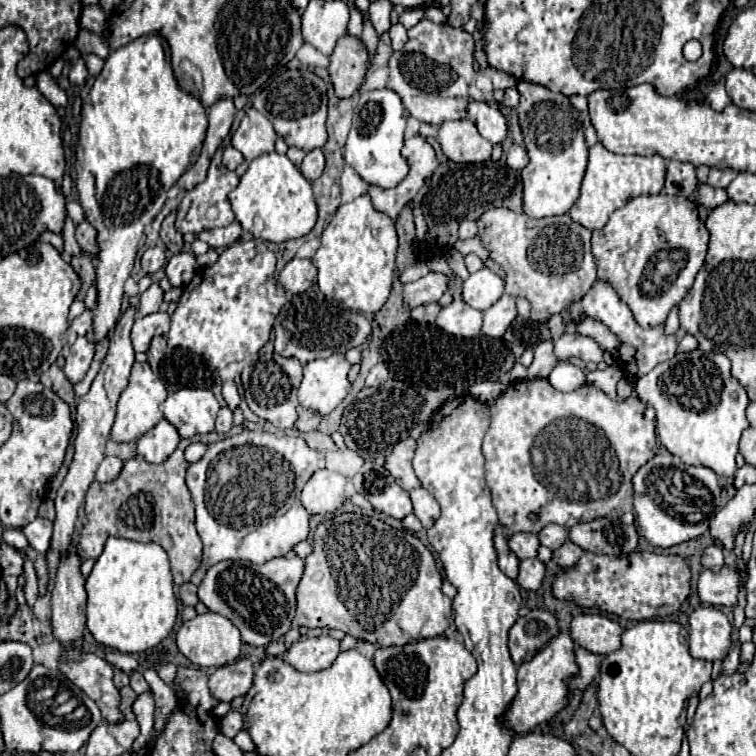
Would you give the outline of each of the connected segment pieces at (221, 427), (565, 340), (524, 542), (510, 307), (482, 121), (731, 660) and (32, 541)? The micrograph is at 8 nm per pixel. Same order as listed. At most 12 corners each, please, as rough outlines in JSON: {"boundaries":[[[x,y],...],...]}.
{"boundaries":[[[221,407],[215,431],[227,433],[233,427],[233,411]],[[579,333],[553,341],[559,363],[577,357],[601,363],[603,351]],[[515,533],[509,549],[519,559],[535,557],[535,533]],[[503,295],[483,313],[481,333],[503,337],[517,317],[515,299]],[[469,101],[467,119],[493,145],[507,135],[499,109]],[[733,645],[723,659],[723,673],[731,675],[739,667],[739,645]],[[37,517],[23,527],[29,545],[39,553],[51,547],[53,523]]]}

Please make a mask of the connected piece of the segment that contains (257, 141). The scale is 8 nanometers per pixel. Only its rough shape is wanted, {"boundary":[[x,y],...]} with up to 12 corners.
{"boundary":[[251,107],[231,143],[245,161],[275,151],[277,133]]}

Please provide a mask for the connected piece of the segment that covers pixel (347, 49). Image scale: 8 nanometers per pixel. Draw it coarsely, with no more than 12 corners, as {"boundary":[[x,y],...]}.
{"boundary":[[339,37],[329,65],[337,97],[357,93],[369,51],[361,37]]}

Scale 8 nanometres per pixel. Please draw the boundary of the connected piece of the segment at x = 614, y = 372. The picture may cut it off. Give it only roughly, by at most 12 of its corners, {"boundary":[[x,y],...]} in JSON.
{"boundary":[[617,365],[605,371],[585,369],[587,383],[601,389],[607,397],[617,395],[619,379],[623,377]]}

